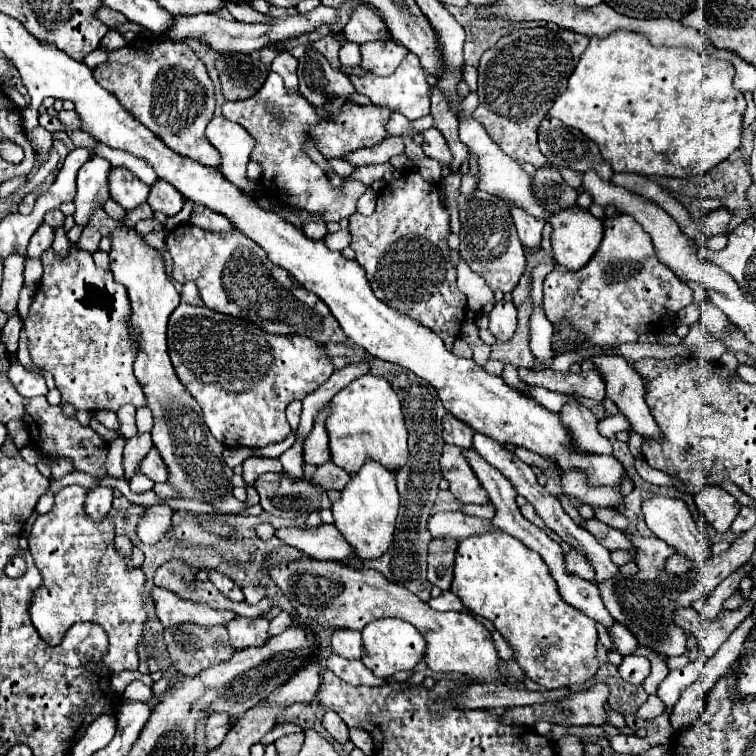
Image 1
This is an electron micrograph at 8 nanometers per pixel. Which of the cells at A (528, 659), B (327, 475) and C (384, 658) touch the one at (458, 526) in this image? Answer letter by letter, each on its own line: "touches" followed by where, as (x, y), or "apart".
A: touches (475, 533)
B: apart
C: apart

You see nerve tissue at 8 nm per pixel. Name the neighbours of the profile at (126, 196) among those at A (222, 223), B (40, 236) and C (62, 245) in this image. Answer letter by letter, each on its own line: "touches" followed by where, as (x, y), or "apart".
A: apart
B: apart
C: apart

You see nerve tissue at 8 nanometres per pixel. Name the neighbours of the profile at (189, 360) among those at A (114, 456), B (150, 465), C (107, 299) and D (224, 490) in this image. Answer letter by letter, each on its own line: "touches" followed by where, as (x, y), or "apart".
A: apart
B: apart
C: apart
D: touches (180, 380)

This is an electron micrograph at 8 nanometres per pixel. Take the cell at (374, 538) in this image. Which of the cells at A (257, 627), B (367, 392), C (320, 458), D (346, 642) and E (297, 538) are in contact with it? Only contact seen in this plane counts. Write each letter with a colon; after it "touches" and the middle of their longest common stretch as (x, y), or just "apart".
A: apart
B: touches (376, 461)
C: apart
D: apart
E: touches (345, 539)

